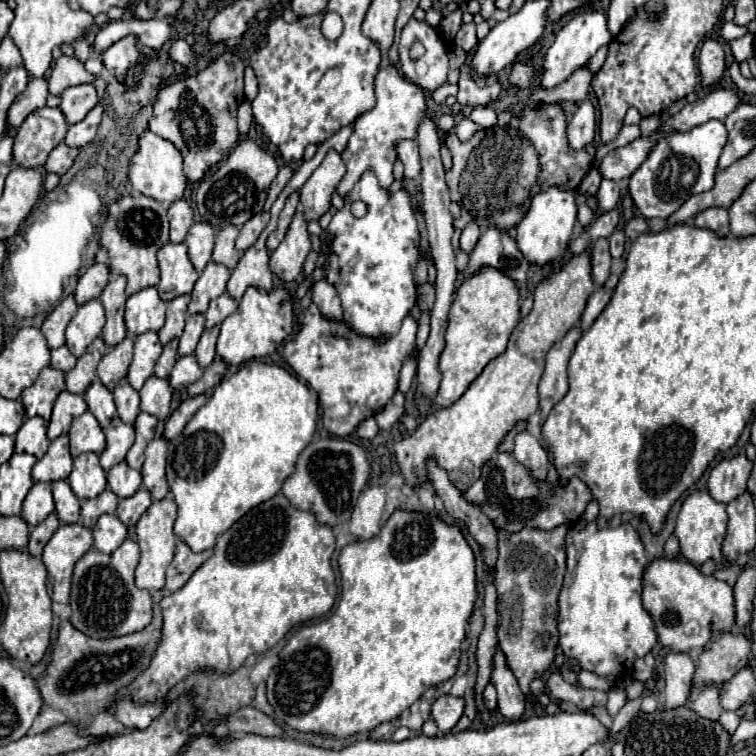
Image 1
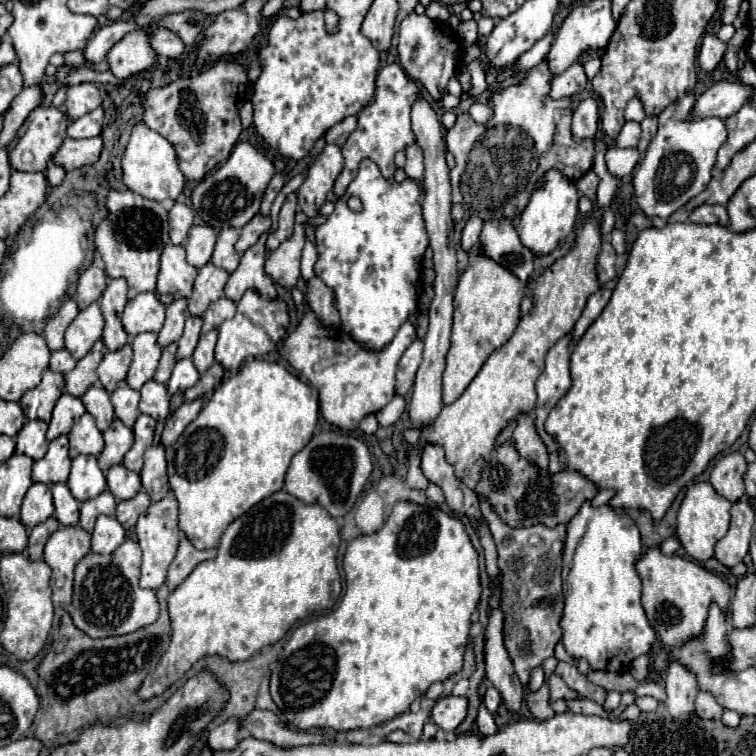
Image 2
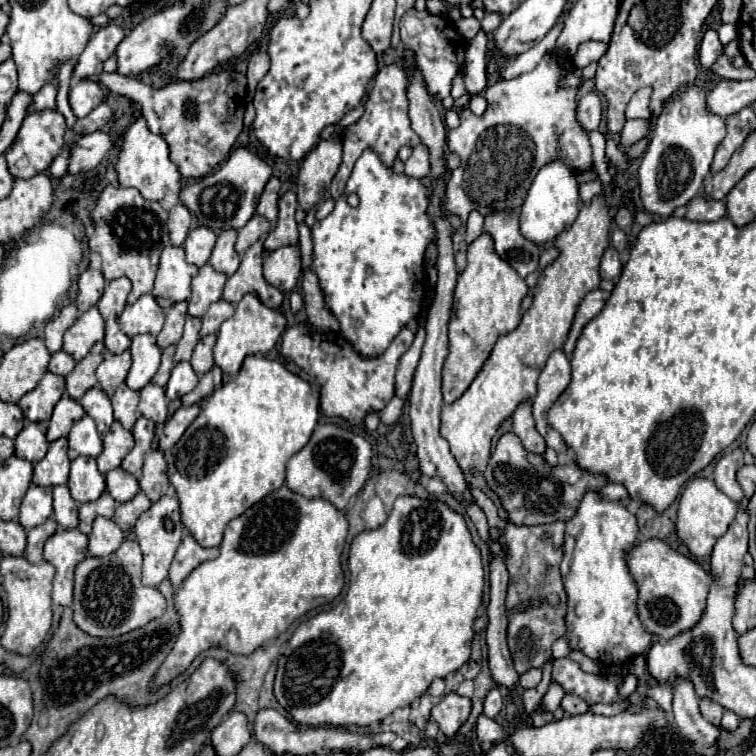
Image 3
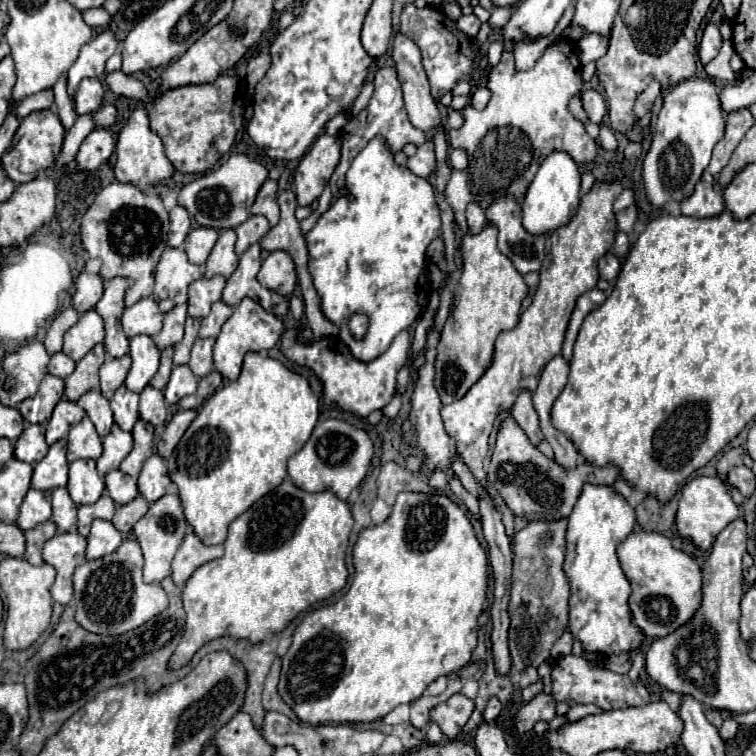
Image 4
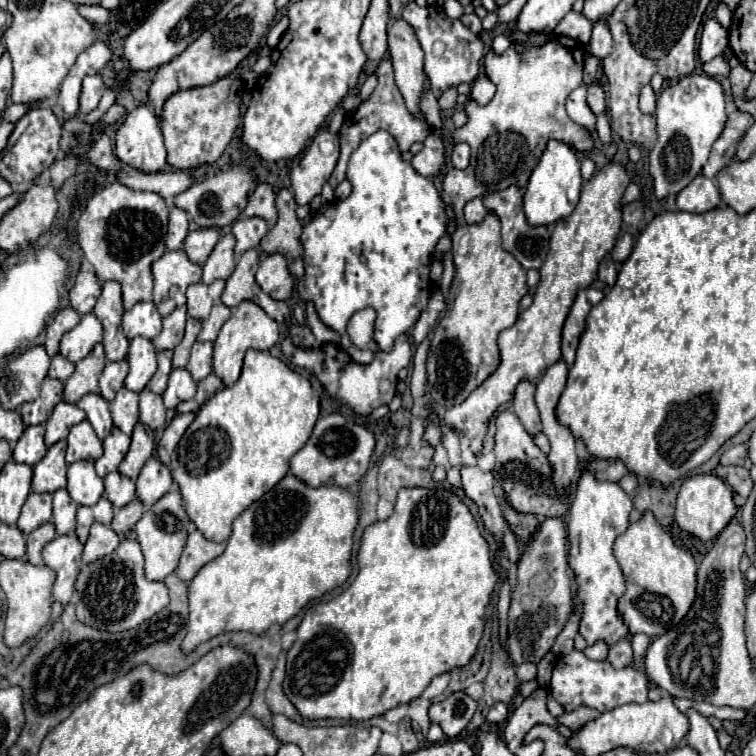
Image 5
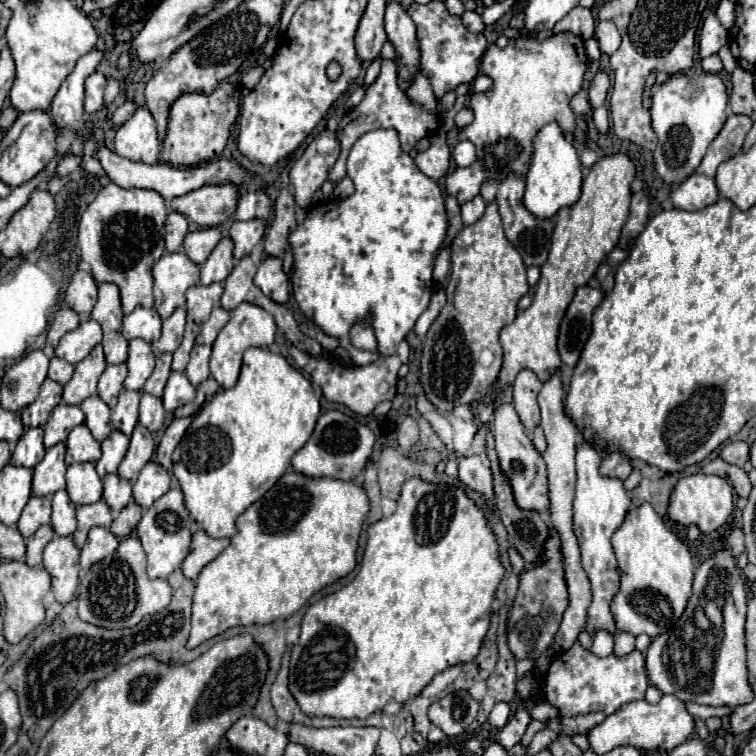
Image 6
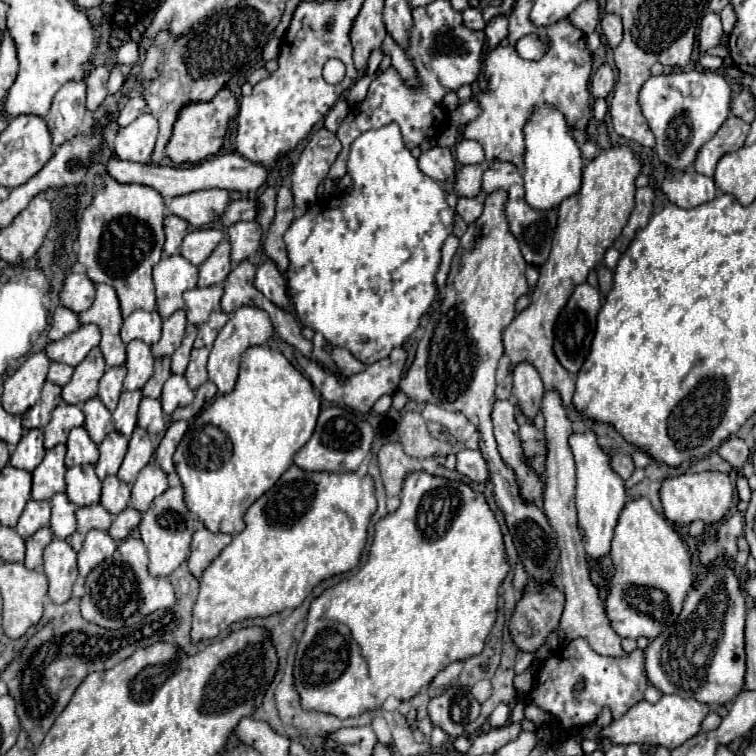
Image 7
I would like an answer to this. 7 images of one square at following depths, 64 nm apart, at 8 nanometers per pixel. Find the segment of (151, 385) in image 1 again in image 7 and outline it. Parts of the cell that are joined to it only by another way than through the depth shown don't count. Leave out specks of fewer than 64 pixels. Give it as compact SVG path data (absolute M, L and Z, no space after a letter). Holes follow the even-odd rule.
M142 398L140 410L138 410L138 426L144 428L148 434L160 434L166 430L164 412L160 400Z

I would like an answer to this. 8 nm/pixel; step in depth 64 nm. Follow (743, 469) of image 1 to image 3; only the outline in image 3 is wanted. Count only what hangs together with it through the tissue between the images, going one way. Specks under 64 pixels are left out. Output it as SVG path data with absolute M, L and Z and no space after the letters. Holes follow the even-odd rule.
M732 450L728 454L724 454L716 462L716 468L714 468L714 482L716 486L728 496L732 498L734 502L740 502L744 498L744 492L740 488L740 484L736 482L736 472L738 468L742 466L742 450Z

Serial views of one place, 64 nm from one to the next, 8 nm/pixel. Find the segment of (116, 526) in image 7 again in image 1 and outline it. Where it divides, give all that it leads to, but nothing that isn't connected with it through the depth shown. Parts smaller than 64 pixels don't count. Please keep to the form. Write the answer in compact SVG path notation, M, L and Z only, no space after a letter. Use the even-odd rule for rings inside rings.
M142 486L134 496L120 500L118 510L116 510L116 516L118 516L126 526L134 526L134 524L140 520L140 516L148 510L150 504L152 504L150 494L148 494L148 490Z

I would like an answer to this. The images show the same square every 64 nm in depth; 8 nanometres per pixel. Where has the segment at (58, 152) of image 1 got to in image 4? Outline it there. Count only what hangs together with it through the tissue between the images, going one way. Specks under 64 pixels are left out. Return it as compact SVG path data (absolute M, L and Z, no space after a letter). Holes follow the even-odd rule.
M92 130L86 140L82 142L76 162L78 162L78 170L96 170L100 168L104 162L110 160L114 152L114 138L110 132L106 130Z

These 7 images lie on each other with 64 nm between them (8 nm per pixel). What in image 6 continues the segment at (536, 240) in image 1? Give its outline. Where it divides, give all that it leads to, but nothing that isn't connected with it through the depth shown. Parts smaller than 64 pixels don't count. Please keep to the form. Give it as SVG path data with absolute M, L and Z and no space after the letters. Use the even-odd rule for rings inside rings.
M556 122L544 124L532 140L534 154L526 174L524 206L538 218L552 218L562 206L572 206L580 198L582 186L582 164L572 140L562 132Z

